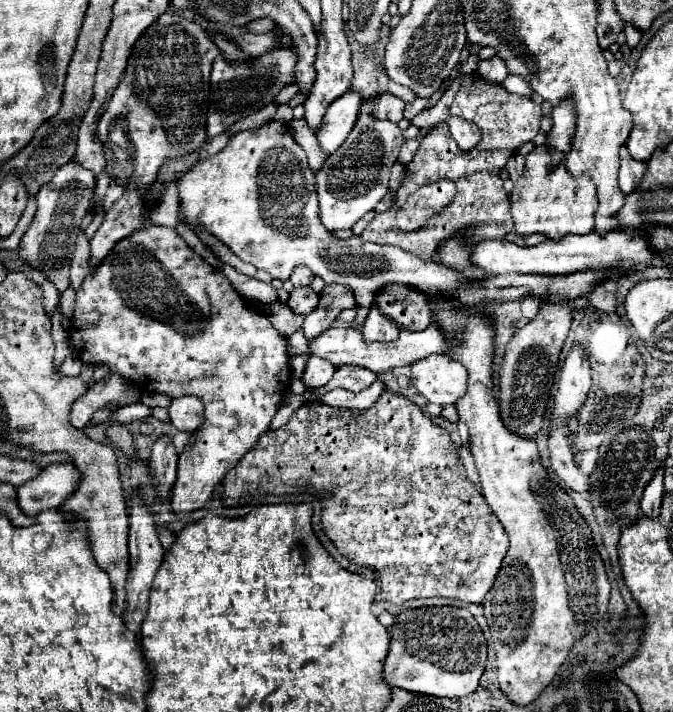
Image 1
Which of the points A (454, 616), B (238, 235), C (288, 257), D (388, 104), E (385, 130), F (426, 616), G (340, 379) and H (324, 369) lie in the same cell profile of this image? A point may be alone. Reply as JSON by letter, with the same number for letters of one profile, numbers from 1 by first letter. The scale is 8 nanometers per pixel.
{"A":1,"B":2,"C":2,"D":3,"E":4,"F":1,"G":5,"H":6}

